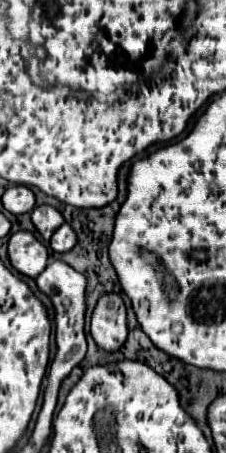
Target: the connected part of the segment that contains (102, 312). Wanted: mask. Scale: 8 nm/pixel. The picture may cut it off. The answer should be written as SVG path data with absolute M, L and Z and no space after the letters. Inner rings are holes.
M104 294L92 314L90 334L98 348L106 352L116 352L124 346L128 328L126 328L126 306L120 296Z

